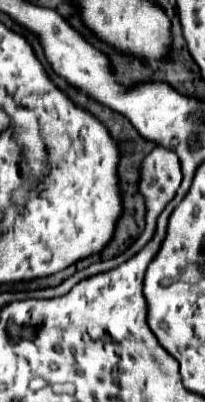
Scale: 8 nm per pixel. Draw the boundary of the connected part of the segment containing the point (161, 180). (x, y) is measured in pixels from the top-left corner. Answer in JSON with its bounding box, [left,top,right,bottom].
[140,146,182,240]

